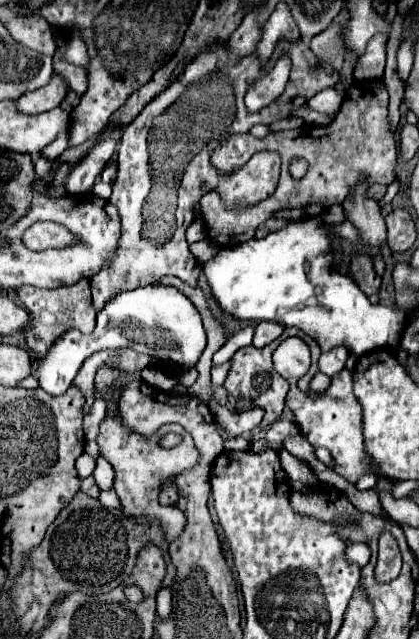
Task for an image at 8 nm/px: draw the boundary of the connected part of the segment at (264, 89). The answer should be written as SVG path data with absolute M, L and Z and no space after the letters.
M283 53L267 75L263 75L259 81L253 81L249 85L245 93L245 107L249 109L249 113L257 113L263 107L271 105L285 91L290 71L291 59L287 53Z

